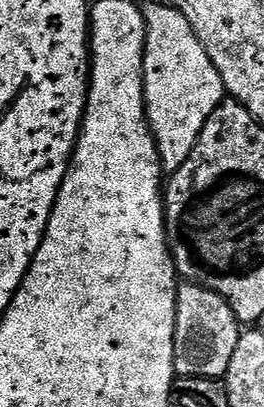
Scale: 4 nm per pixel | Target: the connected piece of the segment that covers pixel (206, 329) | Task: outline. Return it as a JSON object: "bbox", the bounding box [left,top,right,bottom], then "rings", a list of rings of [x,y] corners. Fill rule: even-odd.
{"bbox":[173,281,242,379],"rings":[[[182,281],[178,285],[173,361],[177,378],[224,379],[227,368],[231,368],[231,356],[235,356],[235,348],[239,348],[242,333],[242,323],[238,322],[231,304],[227,304],[223,296],[198,282]]]}

